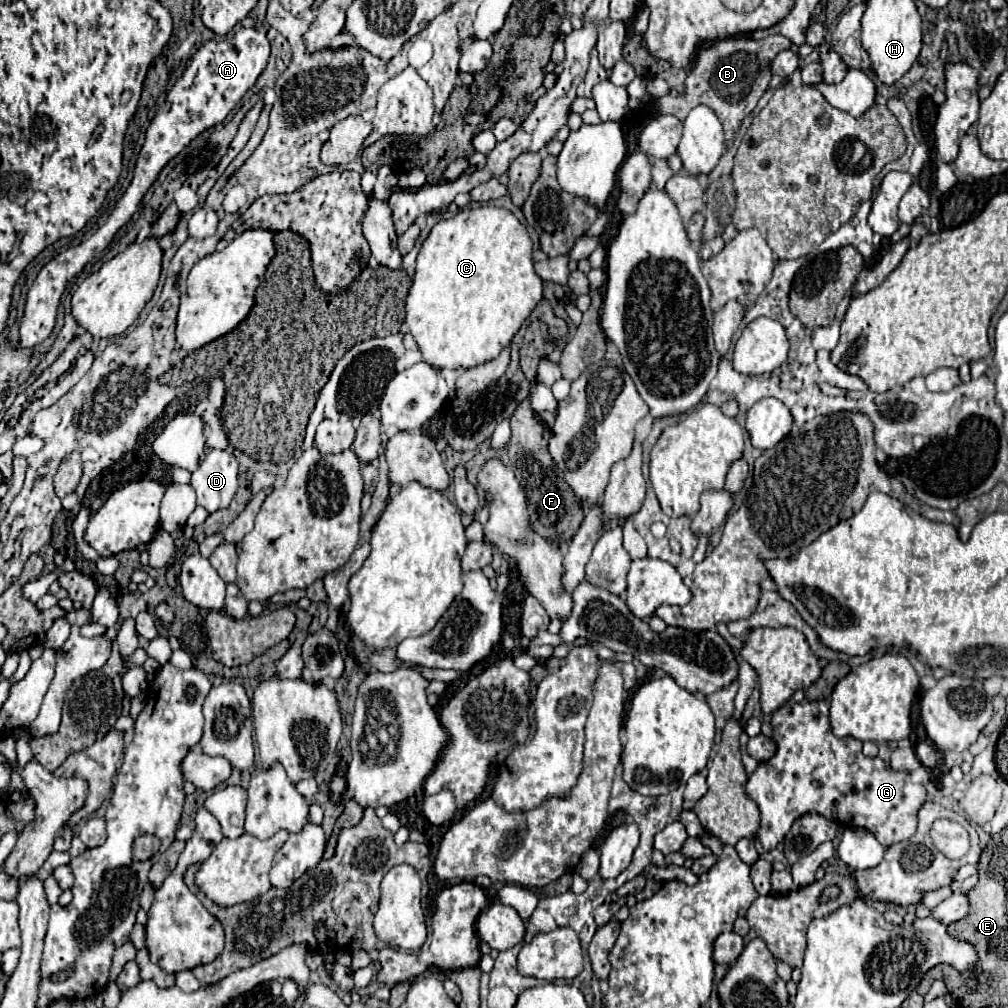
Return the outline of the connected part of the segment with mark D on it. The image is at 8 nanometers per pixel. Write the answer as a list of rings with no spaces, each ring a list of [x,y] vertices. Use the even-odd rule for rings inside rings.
[[[207,451],[199,469],[191,473],[191,487],[197,493],[197,505],[207,513],[215,513],[231,503],[237,493],[239,463],[233,453]]]

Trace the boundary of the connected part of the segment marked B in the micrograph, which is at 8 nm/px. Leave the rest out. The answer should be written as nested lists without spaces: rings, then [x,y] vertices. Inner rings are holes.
[[[769,35],[761,41],[755,41],[751,37],[717,39],[697,51],[693,69],[685,79],[683,97],[681,95],[677,95],[677,97],[667,95],[667,97],[655,99],[655,103],[659,105],[661,113],[675,115],[681,121],[695,105],[707,105],[709,109],[715,111],[715,115],[723,123],[727,147],[731,147],[733,137],[739,131],[741,121],[755,109],[757,101],[761,99],[761,95],[769,87],[771,63],[773,63],[775,55],[783,49],[789,49],[789,47],[791,47],[791,43],[787,43],[787,39],[783,39],[783,35]]]

